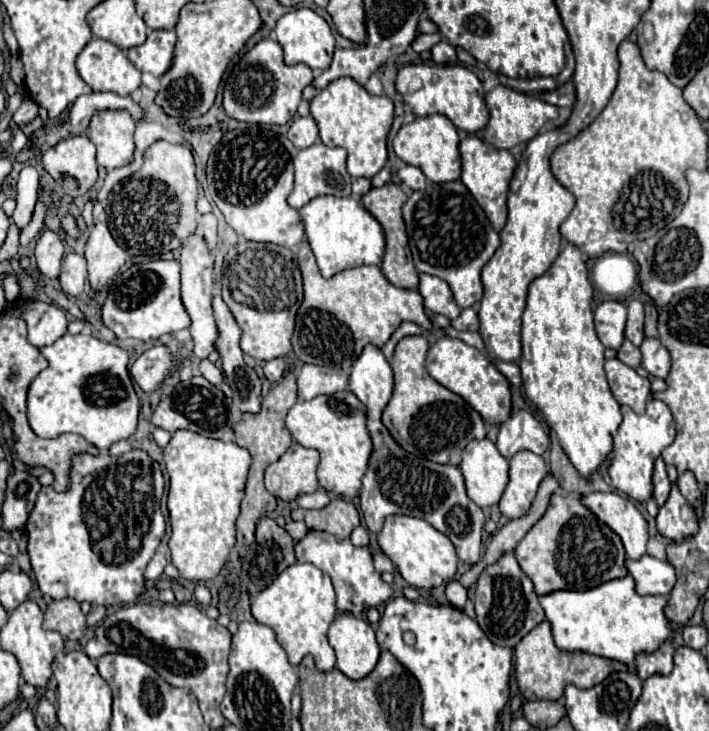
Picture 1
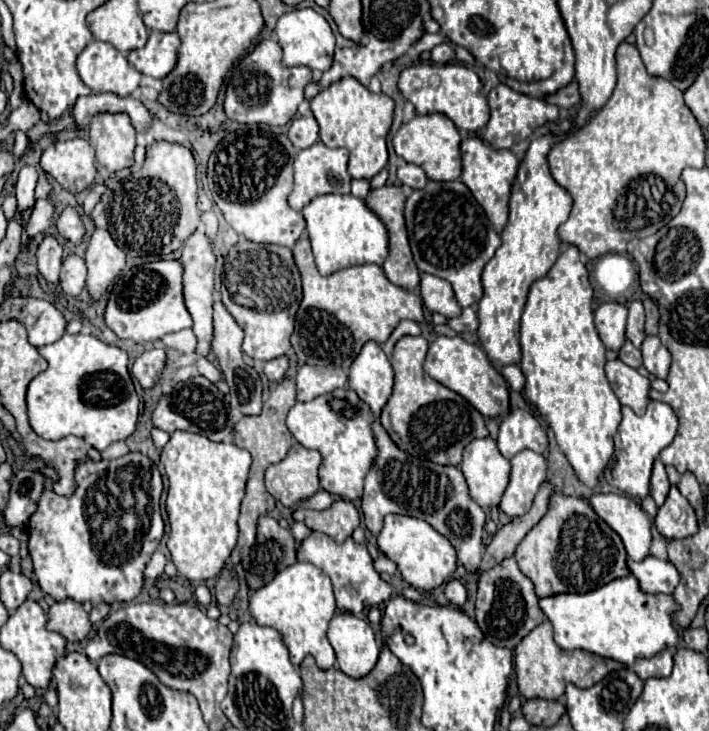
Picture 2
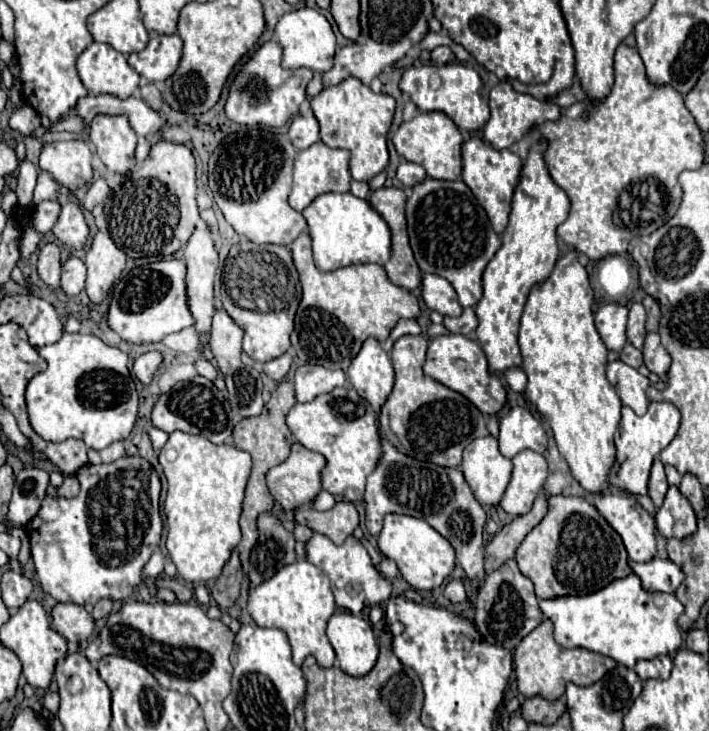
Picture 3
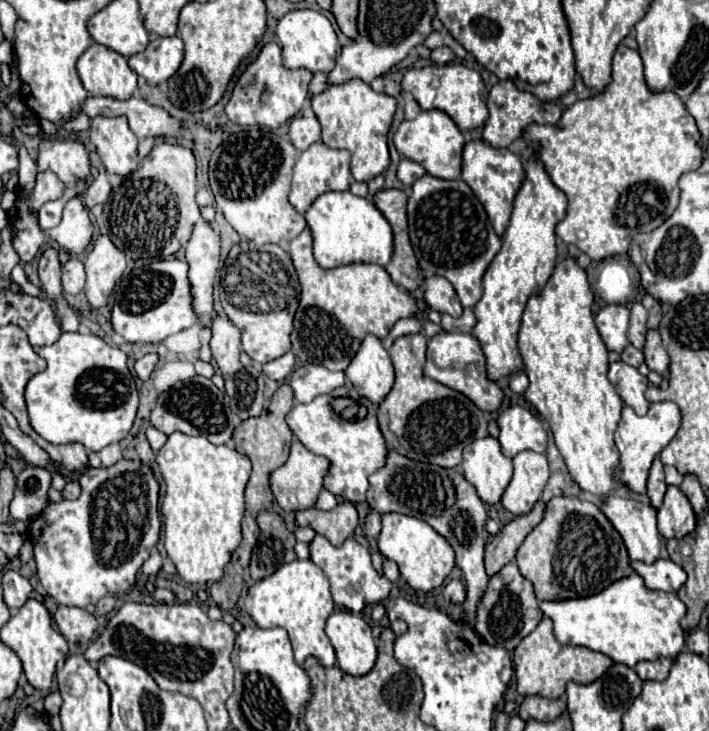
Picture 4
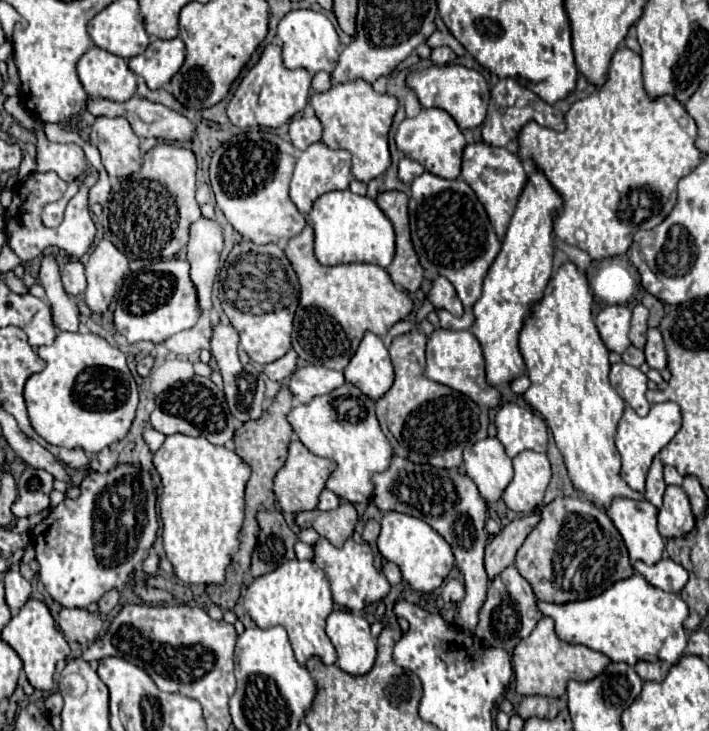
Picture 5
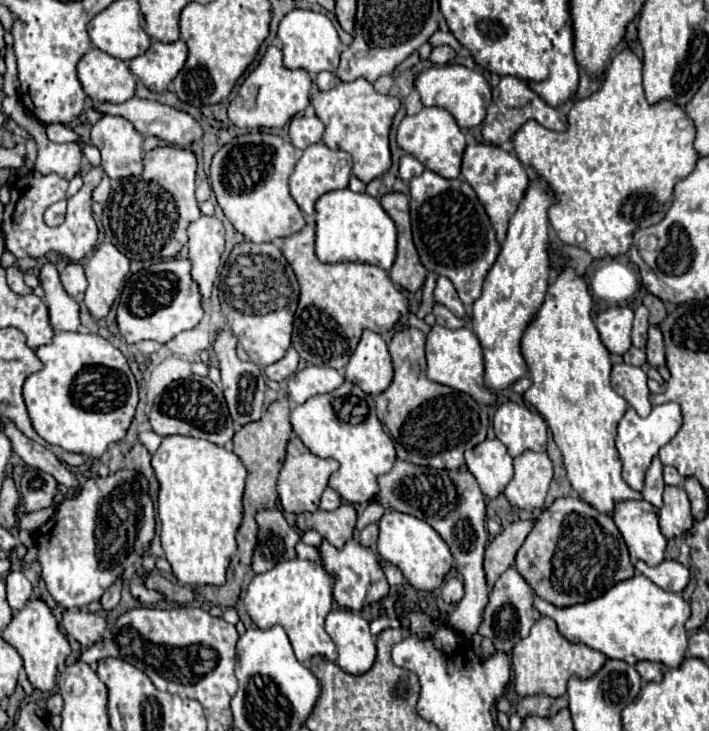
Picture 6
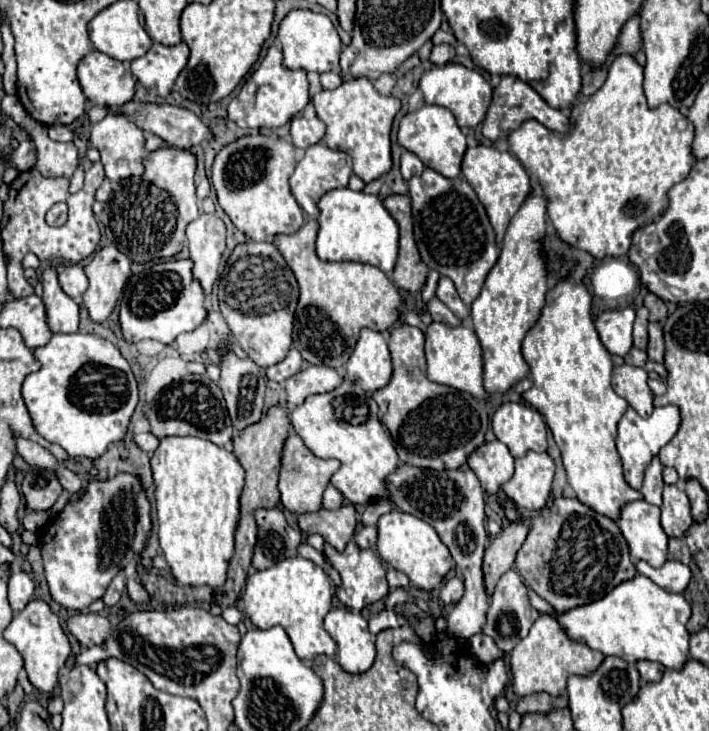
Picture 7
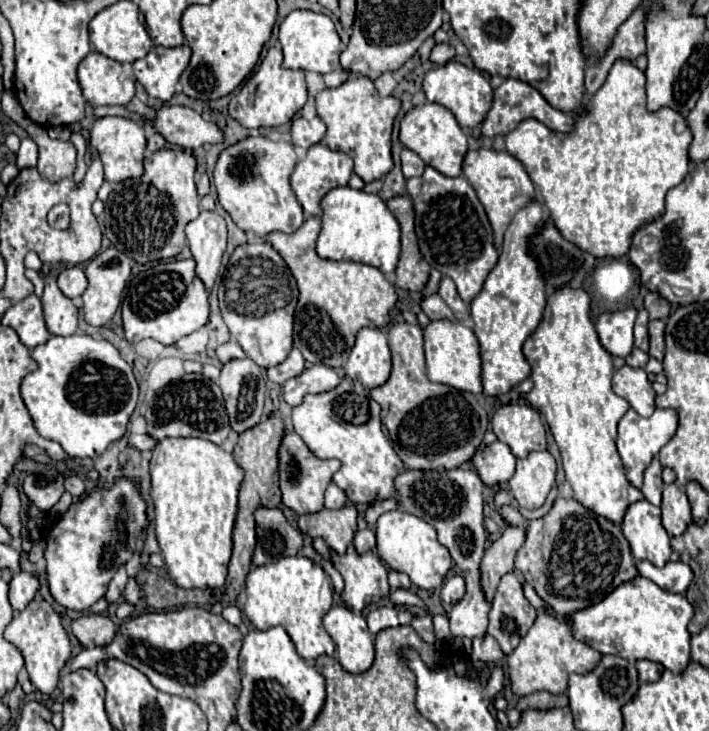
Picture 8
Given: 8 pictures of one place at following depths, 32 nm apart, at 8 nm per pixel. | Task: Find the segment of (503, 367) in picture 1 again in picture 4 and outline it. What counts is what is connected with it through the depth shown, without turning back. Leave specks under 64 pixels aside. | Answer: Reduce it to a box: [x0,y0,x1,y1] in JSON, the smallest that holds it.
[510,372,528,394]

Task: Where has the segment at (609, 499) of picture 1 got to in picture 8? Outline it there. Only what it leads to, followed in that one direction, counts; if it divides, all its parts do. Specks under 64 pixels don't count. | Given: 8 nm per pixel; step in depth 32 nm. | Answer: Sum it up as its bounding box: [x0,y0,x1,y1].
[622,500,672,568]

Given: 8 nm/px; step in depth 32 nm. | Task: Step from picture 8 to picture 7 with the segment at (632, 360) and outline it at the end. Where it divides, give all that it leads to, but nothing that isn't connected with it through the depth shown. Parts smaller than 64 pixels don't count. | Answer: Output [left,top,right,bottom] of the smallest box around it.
[624,348,648,366]

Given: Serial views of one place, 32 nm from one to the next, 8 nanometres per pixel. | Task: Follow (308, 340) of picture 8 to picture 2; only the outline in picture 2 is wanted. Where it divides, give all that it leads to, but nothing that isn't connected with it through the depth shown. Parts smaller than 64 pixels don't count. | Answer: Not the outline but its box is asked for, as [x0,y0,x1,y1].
[292,236,424,372]

